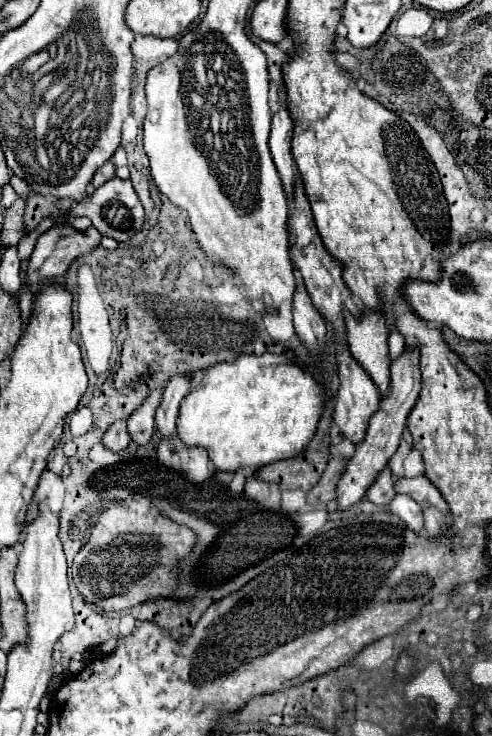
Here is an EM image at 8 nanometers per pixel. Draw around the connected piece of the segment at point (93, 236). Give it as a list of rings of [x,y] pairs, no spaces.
[[[56,224],[52,226],[48,232],[44,232],[36,246],[34,246],[34,252],[30,256],[30,268],[28,268],[28,282],[30,282],[30,290],[32,294],[36,296],[36,292],[40,290],[40,280],[58,280],[60,276],[66,274],[68,266],[80,258],[80,256],[86,256],[90,254],[98,244],[100,244],[102,236],[98,234],[98,230],[94,230],[92,226],[86,230],[86,232],[78,232],[76,228],[72,228],[70,224]]]

